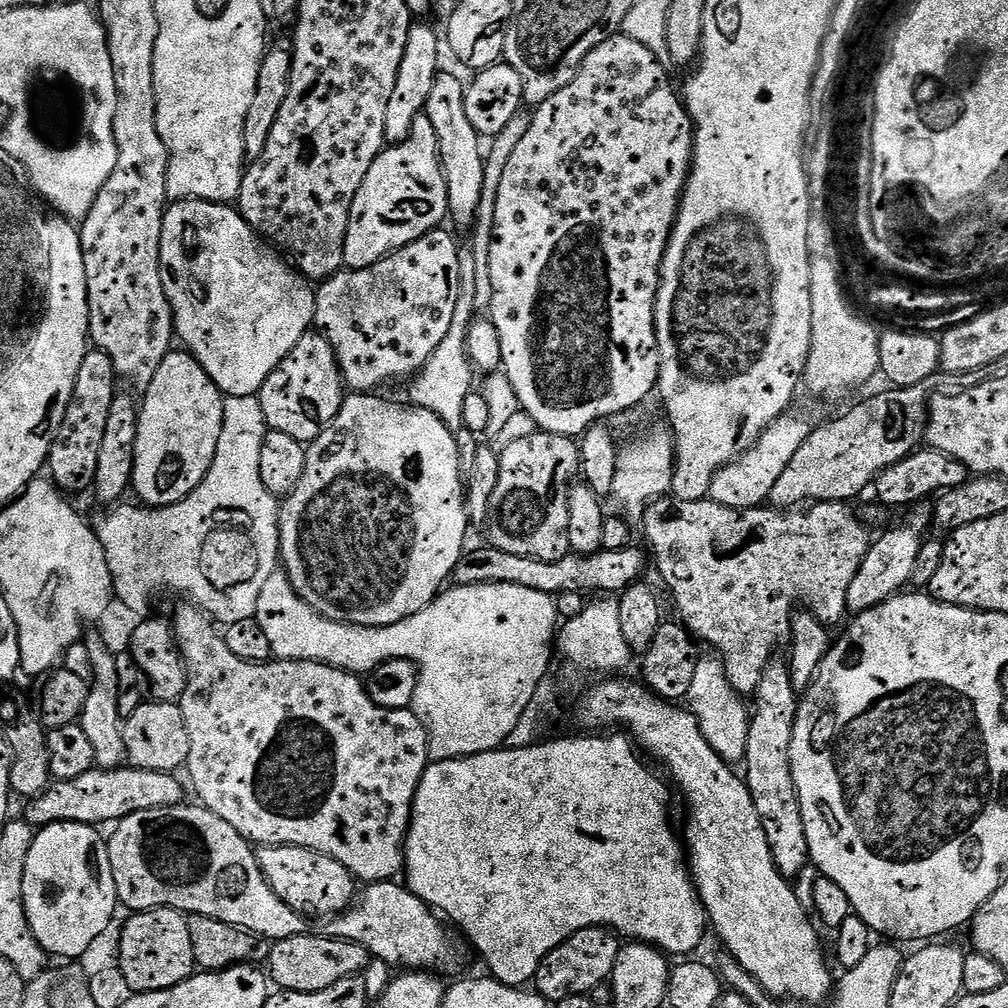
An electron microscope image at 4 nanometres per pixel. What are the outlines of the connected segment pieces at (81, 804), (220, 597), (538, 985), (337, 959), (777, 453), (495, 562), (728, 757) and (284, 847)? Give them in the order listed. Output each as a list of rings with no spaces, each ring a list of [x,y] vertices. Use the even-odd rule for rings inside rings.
[[[131,766],[114,769],[91,768],[82,778],[58,780],[49,784],[40,796],[27,801],[26,819],[33,829],[39,830],[58,822],[78,822],[93,826],[111,825],[138,810],[169,808],[185,799],[184,788],[170,772],[142,770]]]
[[[259,395],[225,396],[222,434],[218,434],[214,462],[210,462],[206,478],[202,478],[193,492],[168,508],[151,509],[120,502],[100,510],[104,512],[98,513],[94,520],[96,537],[102,542],[114,596],[119,603],[121,600],[132,612],[144,612],[151,606],[152,596],[159,592],[181,592],[221,625],[255,617],[262,585],[270,574],[278,571],[281,563],[280,504],[277,497],[266,490],[260,473],[262,442],[269,431]]]
[[[607,927],[578,930],[570,938],[566,938],[566,942],[546,954],[536,971],[535,991],[549,1002],[564,1000],[567,996],[587,996],[595,993],[594,990],[599,984],[609,983],[621,947],[621,937]]]
[[[307,931],[294,938],[282,938],[273,943],[266,961],[266,972],[277,989],[314,994],[318,990],[334,986],[334,982],[342,982],[342,978],[367,973],[368,963],[373,963],[374,957],[368,953],[366,946],[358,942],[327,934],[312,935],[311,931]]]
[[[785,414],[779,416],[773,424],[765,430],[758,438],[756,445],[748,452],[743,452],[737,460],[733,460],[731,464],[727,464],[725,468],[720,469],[715,476],[712,477],[712,492],[714,498],[722,506],[727,508],[759,508],[769,499],[774,484],[781,477],[782,472],[786,470],[786,466],[794,459],[801,449],[802,444],[810,438],[810,434],[814,429],[814,422],[808,416],[792,416],[793,414]]]
[[[491,546],[465,551],[460,557],[458,566],[452,571],[452,580],[462,586],[475,584],[513,584],[526,586],[526,590],[542,590],[547,596],[555,597],[565,592],[589,594],[621,594],[641,579],[650,558],[645,552],[629,546],[622,550],[603,550],[593,556],[569,554],[558,562],[542,562],[538,558],[530,558],[522,554],[506,554],[506,550],[498,550]]]
[[[719,658],[712,660],[701,659],[694,670],[694,683],[691,684],[690,690],[686,697],[687,707],[693,716],[696,717],[698,726],[714,746],[714,750],[727,764],[733,766],[739,765],[746,754],[746,738],[750,734],[750,708],[745,697],[730,686],[730,678],[724,669],[724,661]]]
[[[269,844],[256,852],[256,860],[270,890],[274,890],[274,894],[278,894],[286,906],[305,918],[338,916],[350,907],[358,892],[358,884],[351,870],[342,866],[342,862],[309,848],[293,844]]]

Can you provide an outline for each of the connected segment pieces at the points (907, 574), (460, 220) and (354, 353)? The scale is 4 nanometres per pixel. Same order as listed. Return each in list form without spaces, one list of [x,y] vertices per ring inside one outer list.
[[[921,502],[907,513],[908,521],[884,532],[871,541],[866,558],[862,558],[862,566],[858,566],[858,574],[854,574],[854,582],[850,582],[848,595],[849,613],[859,614],[886,602],[891,596],[899,596],[912,584],[914,566],[918,562],[918,554],[926,539],[928,524],[933,523],[934,508],[931,503]]]
[[[447,70],[437,72],[424,112],[430,118],[430,126],[434,126],[434,134],[438,138],[440,165],[444,167],[448,187],[448,216],[465,230],[471,229],[482,200],[486,152],[484,148],[480,149],[482,137],[478,130],[474,130],[474,126],[470,126],[470,118],[466,115],[465,81],[460,81],[454,73]]]
[[[437,230],[430,234],[426,234],[422,238],[418,238],[418,242],[410,242],[410,246],[406,246],[401,252],[391,252],[387,258],[380,260],[374,266],[370,266],[369,268],[357,268],[355,270],[338,271],[333,274],[330,279],[323,281],[323,283],[315,289],[315,327],[330,342],[338,358],[340,374],[344,377],[345,385],[347,385],[353,393],[368,394],[373,390],[380,390],[380,387],[382,387],[387,380],[405,379],[404,381],[407,381],[409,378],[415,377],[430,358],[430,354],[434,354],[434,350],[438,350],[438,342],[442,342],[442,338],[446,338],[446,334],[454,322],[454,310],[458,306],[458,298],[460,297],[458,252],[459,247],[457,242],[455,243],[452,241],[451,238],[444,233],[444,230]]]

